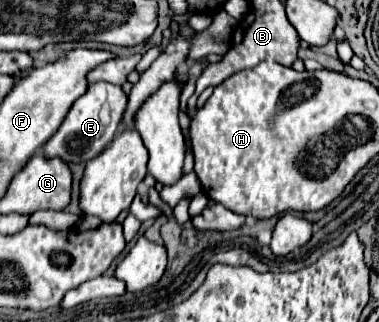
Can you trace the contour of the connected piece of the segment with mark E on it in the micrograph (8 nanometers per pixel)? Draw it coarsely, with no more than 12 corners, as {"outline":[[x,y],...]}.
{"outline":[[94,82],[44,156],[88,162],[112,140],[126,92]]}

